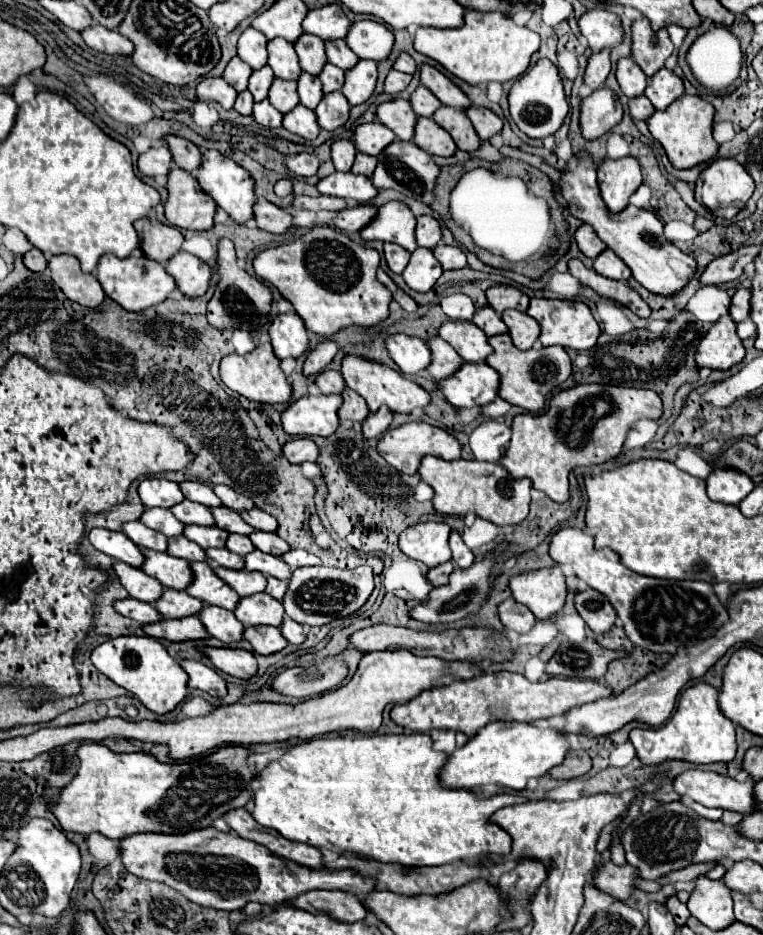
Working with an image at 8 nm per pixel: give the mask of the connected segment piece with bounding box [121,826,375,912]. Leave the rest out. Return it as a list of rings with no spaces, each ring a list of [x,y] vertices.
[[[213,826],[185,834],[133,834],[121,840],[121,858],[131,874],[163,882],[193,904],[229,912],[241,910],[247,902],[261,902],[275,908],[317,888],[365,896],[375,886],[373,880],[361,878],[355,870],[311,870],[275,856],[257,842],[239,838],[233,832],[221,832]]]

